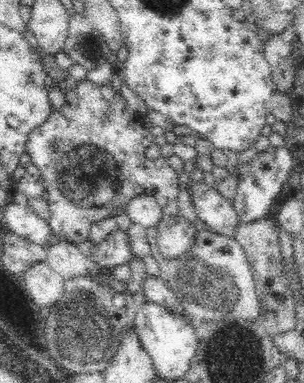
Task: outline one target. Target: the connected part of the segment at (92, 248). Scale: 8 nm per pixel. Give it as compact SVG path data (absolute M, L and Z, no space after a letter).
M121 229L113 231L100 243L91 244L86 241L78 246L82 247L88 260L99 267L116 267L129 263L134 257L127 233Z

